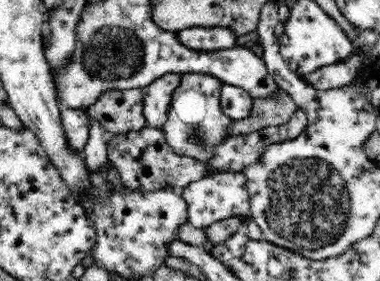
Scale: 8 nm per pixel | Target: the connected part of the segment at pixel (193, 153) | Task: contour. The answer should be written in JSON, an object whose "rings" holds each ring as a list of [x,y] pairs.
{"rings":[[[201,73],[181,74],[180,84],[175,88],[163,134],[171,150],[206,162],[212,158],[214,147],[224,139],[230,138],[232,119],[223,114],[221,108],[222,81]]]}

